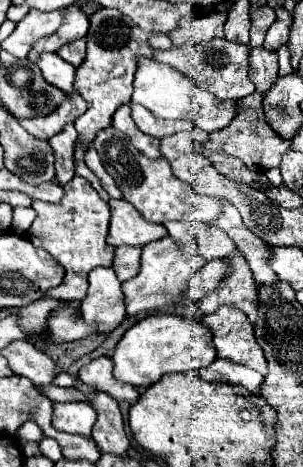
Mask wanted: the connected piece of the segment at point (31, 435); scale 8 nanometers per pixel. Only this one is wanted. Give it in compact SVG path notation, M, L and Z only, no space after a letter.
M24 422L18 430L16 430L16 438L20 440L20 442L38 442L40 438L42 438L44 434L38 430L38 426L36 426L36 422Z

